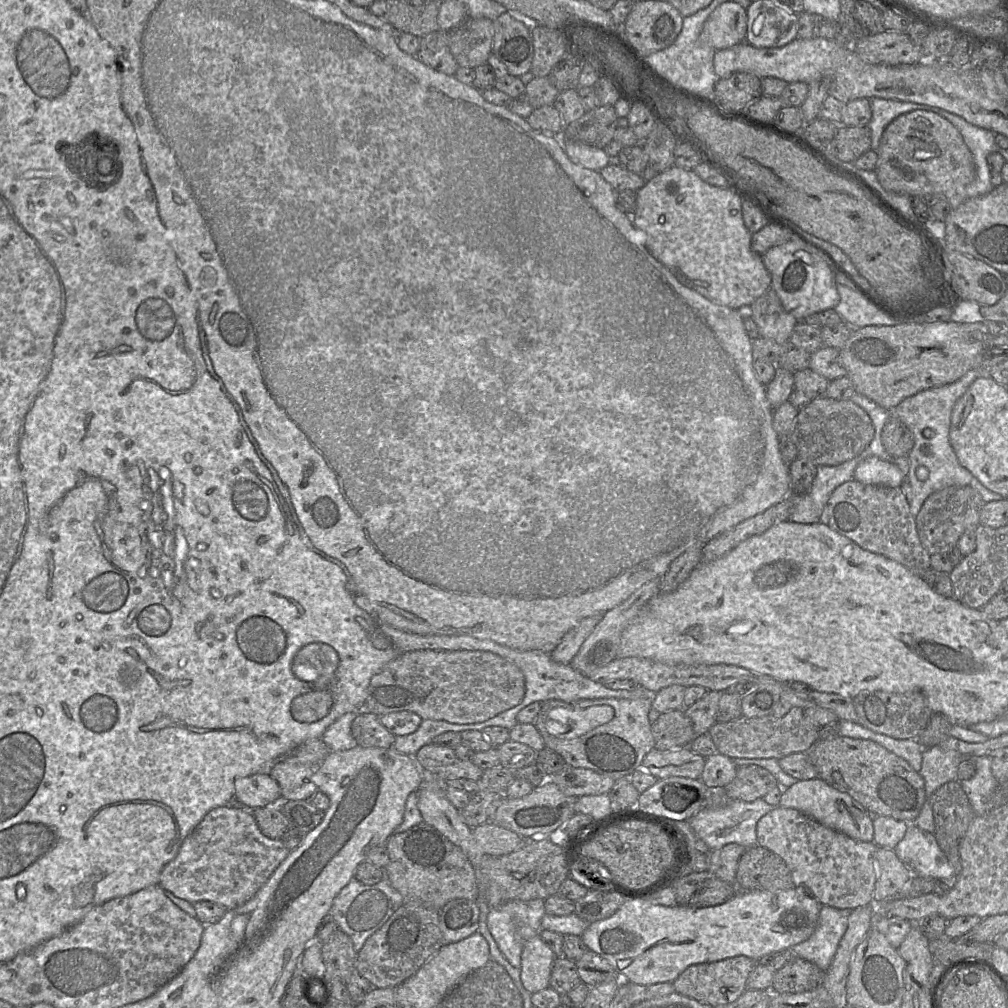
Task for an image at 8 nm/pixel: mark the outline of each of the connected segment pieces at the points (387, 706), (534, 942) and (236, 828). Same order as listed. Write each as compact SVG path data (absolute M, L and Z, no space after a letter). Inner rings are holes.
M424 649L401 654L373 675L362 711L377 716L412 711L422 719L473 724L517 706L524 695L525 678L522 671L494 653Z
M540 935L525 942L521 953L520 978L526 991L533 994L549 987L556 958Z
M220 806L209 811L185 838L176 857L162 869L159 885L192 904L208 900L233 909L250 900L289 853L282 839L272 839L261 832L252 811Z

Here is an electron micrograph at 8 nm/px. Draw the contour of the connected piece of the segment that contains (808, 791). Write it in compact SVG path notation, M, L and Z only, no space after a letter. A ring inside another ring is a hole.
M820 778L798 780L787 789L783 789L779 806L793 808L814 819L820 824L841 832L862 842L872 842L874 837L871 814L849 794L841 792Z

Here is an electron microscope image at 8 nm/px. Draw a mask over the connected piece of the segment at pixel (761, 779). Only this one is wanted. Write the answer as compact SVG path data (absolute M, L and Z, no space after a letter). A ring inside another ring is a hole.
M751 764L737 767L735 778L724 789L732 800L751 802L763 798L776 786L778 782L773 774L760 766Z

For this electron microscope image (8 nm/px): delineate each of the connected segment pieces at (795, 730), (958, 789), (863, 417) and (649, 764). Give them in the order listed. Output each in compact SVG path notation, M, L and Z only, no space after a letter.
M792 707L786 715L776 718L773 715L763 717L739 718L729 722L716 722L708 730L718 753L731 759L745 758L776 758L781 759L787 755L806 752L818 740L819 728L804 717L803 709Z
M958 780L947 782L935 791L932 810L935 825L932 834L941 850L946 854L951 848L959 846L960 842L966 835L971 821L976 815L974 814L967 795Z
M812 399L798 411L795 436L798 456L815 466L836 466L860 455L871 443L875 428L868 414L850 399Z
M689 747L670 750L653 748L644 757L641 769L658 779L686 777L700 779L706 758L693 752Z

